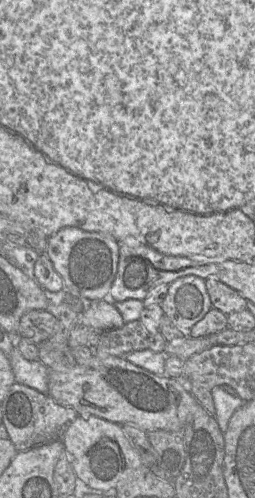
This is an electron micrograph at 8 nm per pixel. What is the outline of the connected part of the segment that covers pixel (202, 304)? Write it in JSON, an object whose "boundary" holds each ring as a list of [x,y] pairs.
{"boundary":[[[186,275],[169,284],[161,307],[184,337],[189,337],[191,328],[213,306],[205,280],[196,275]]]}

